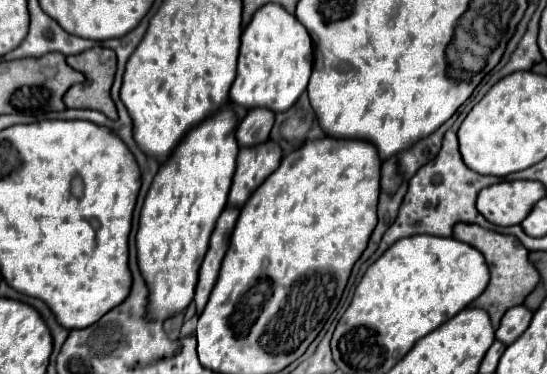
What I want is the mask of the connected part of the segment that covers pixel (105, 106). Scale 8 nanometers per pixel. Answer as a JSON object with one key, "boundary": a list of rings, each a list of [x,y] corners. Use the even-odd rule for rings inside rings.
{"boundary":[[[94,47],[94,49],[88,49],[88,51],[82,51],[78,55],[70,55],[66,57],[67,63],[75,70],[85,74],[86,81],[82,85],[76,85],[72,87],[66,97],[64,97],[64,103],[68,107],[76,107],[76,109],[96,109],[100,113],[104,113],[106,117],[110,119],[118,119],[116,115],[116,107],[114,107],[114,101],[110,99],[110,87],[112,87],[112,81],[114,81],[114,73],[116,73],[116,55],[112,49],[100,49],[100,47]]]}

